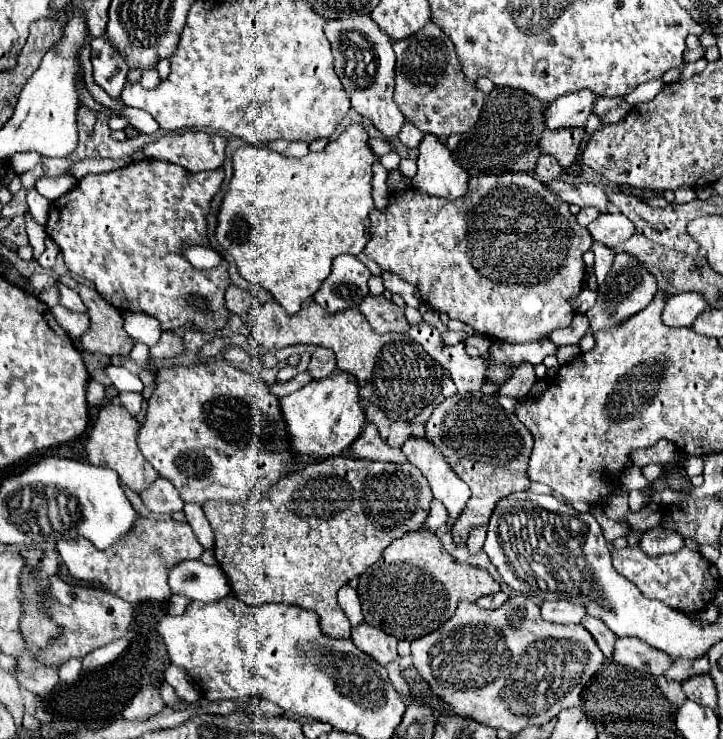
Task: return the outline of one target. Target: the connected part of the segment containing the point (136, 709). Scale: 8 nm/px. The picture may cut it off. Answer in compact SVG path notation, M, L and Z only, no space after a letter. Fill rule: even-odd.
M146 685L138 691L138 695L134 695L134 699L130 699L122 715L126 719L148 719L154 713L162 711L162 707L164 707L164 701L160 697L158 687Z

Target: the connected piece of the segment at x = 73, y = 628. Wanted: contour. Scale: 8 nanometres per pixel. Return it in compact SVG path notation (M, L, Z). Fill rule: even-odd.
M60 577L50 579L50 597L44 599L46 609L50 611L52 619L62 627L62 637L54 639L54 643L38 653L38 661L44 665L62 665L68 659L76 657L82 659L96 647L108 645L122 633L126 633L132 621L132 605L122 601L120 597L92 587L78 587L68 585Z

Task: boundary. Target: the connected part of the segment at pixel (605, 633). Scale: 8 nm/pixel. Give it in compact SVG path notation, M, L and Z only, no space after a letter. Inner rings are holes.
M586 615L586 619L582 619L580 625L592 633L592 637L596 639L598 647L602 649L602 653L610 659L610 657L612 657L612 651L614 651L616 635L614 635L614 633L612 633L612 631L610 631L602 621L600 621L600 619L590 617L590 615Z

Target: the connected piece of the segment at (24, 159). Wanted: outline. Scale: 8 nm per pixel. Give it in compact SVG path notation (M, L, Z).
M36 152L19 153L11 159L11 166L17 174L24 173L34 168L42 159Z

